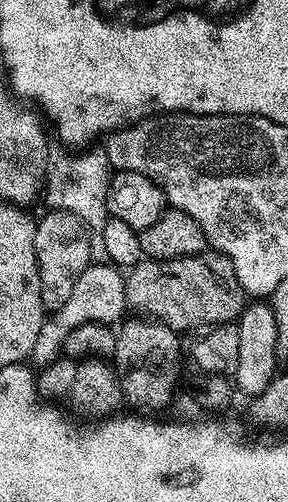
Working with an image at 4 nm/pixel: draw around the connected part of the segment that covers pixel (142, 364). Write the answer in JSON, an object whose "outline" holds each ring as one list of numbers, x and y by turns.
{"outline":[[130,319,124,320,122,324,118,326,115,338,117,339,117,347,115,348,115,356,113,358,113,368,115,375,119,379,119,386,123,392,124,402,129,406,132,405,132,410,143,411,139,409,163,409,171,400,175,397,175,388,179,385,179,337,180,334,176,330,171,329,167,325,160,325,158,321,154,319,135,319,139,321,130,321]]}

